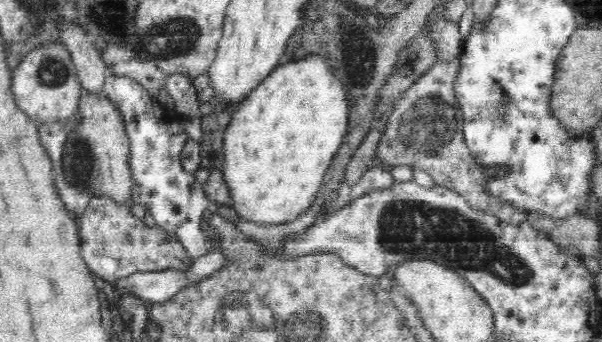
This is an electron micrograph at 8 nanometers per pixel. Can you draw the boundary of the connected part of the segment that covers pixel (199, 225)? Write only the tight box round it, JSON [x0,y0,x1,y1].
[81,73,217,258]

